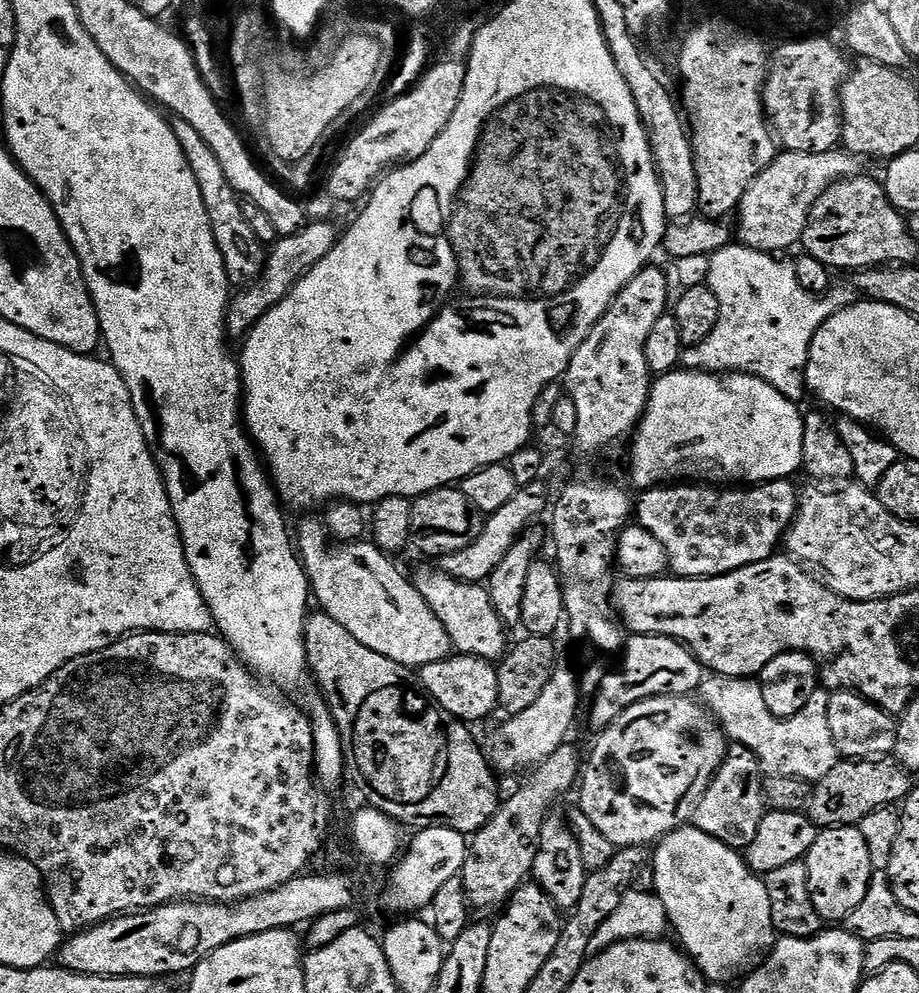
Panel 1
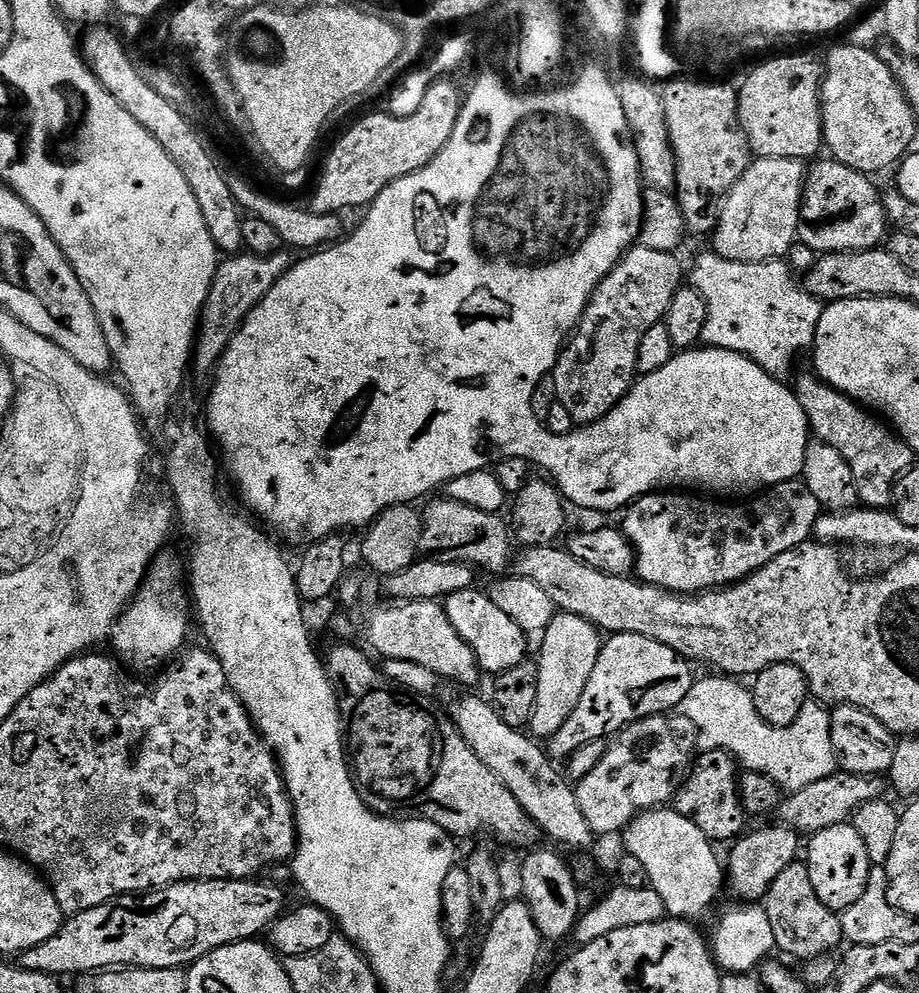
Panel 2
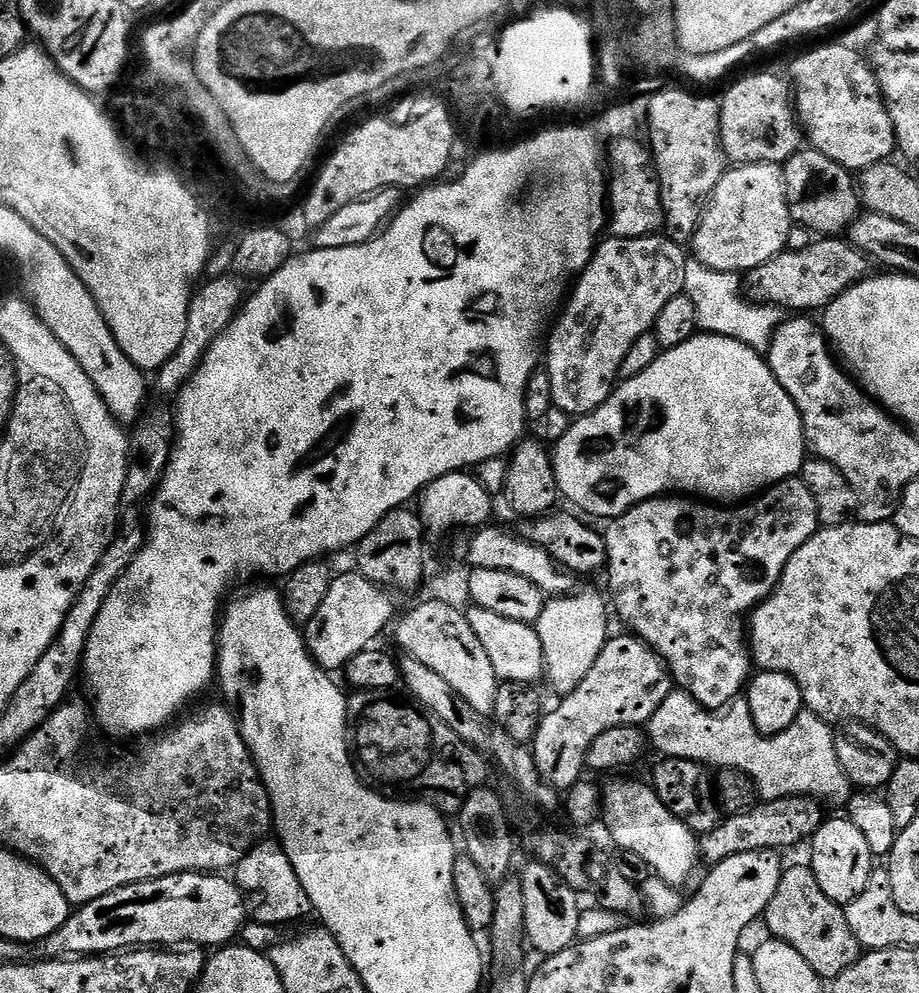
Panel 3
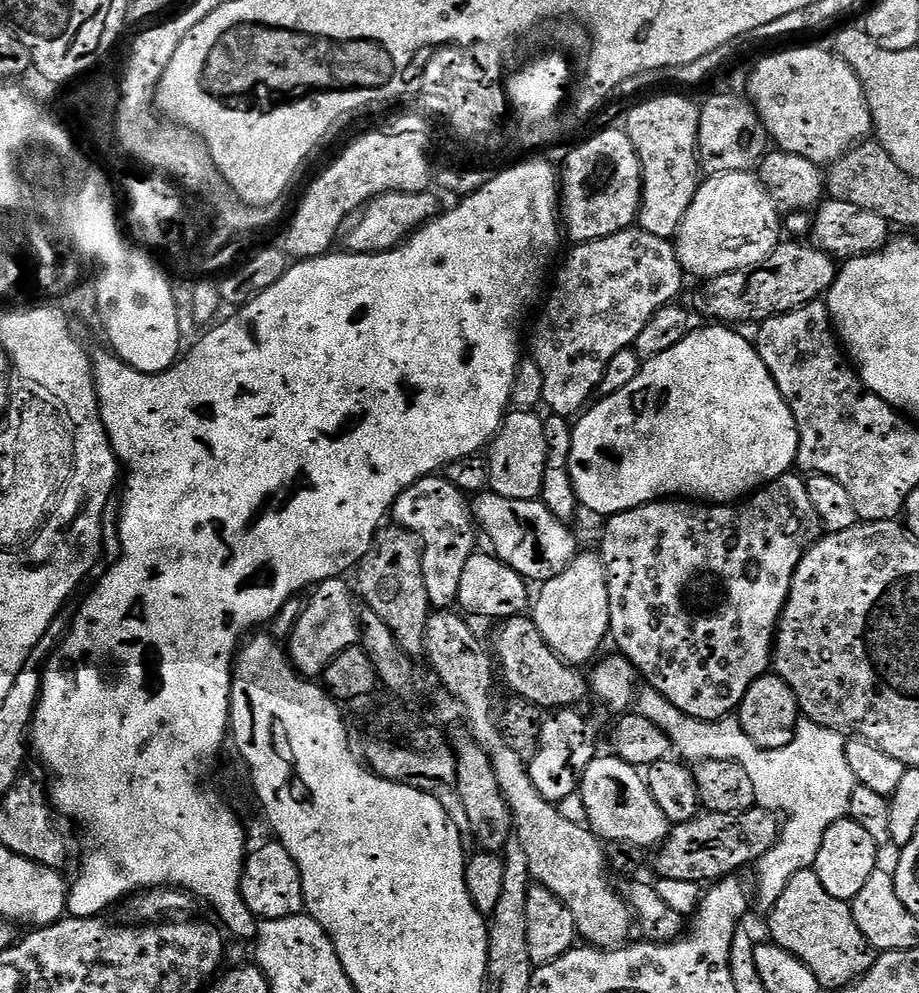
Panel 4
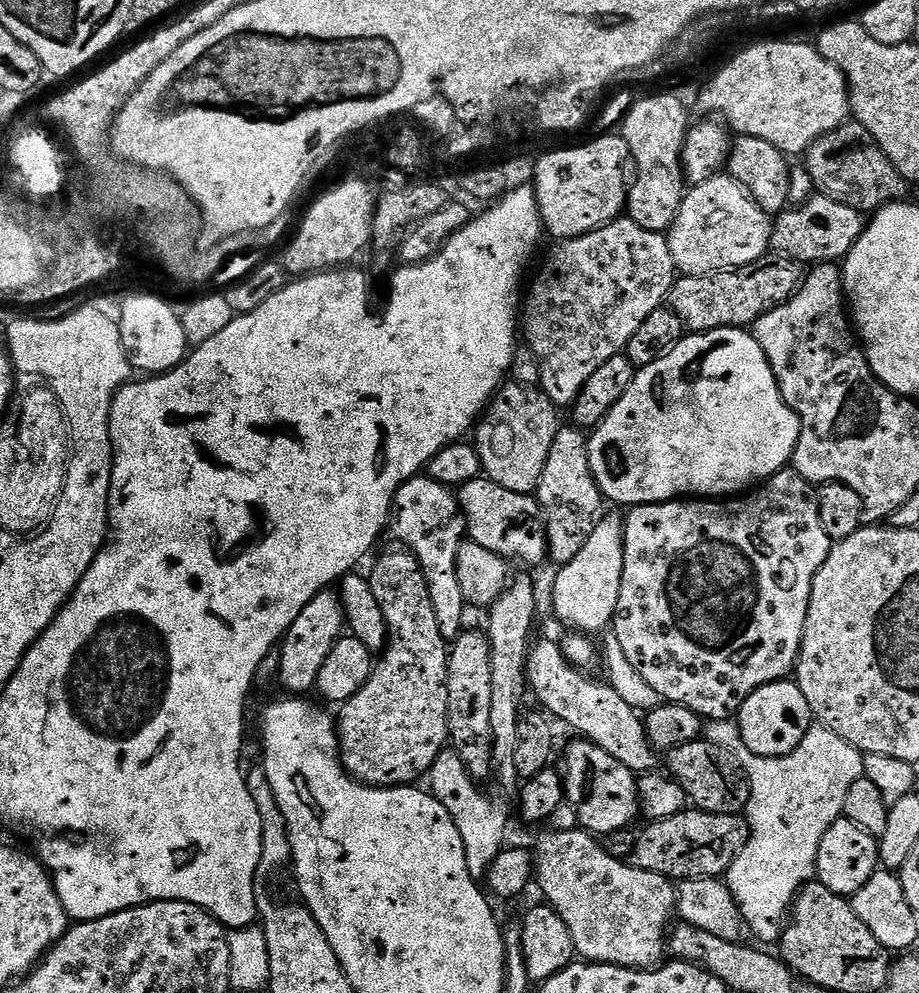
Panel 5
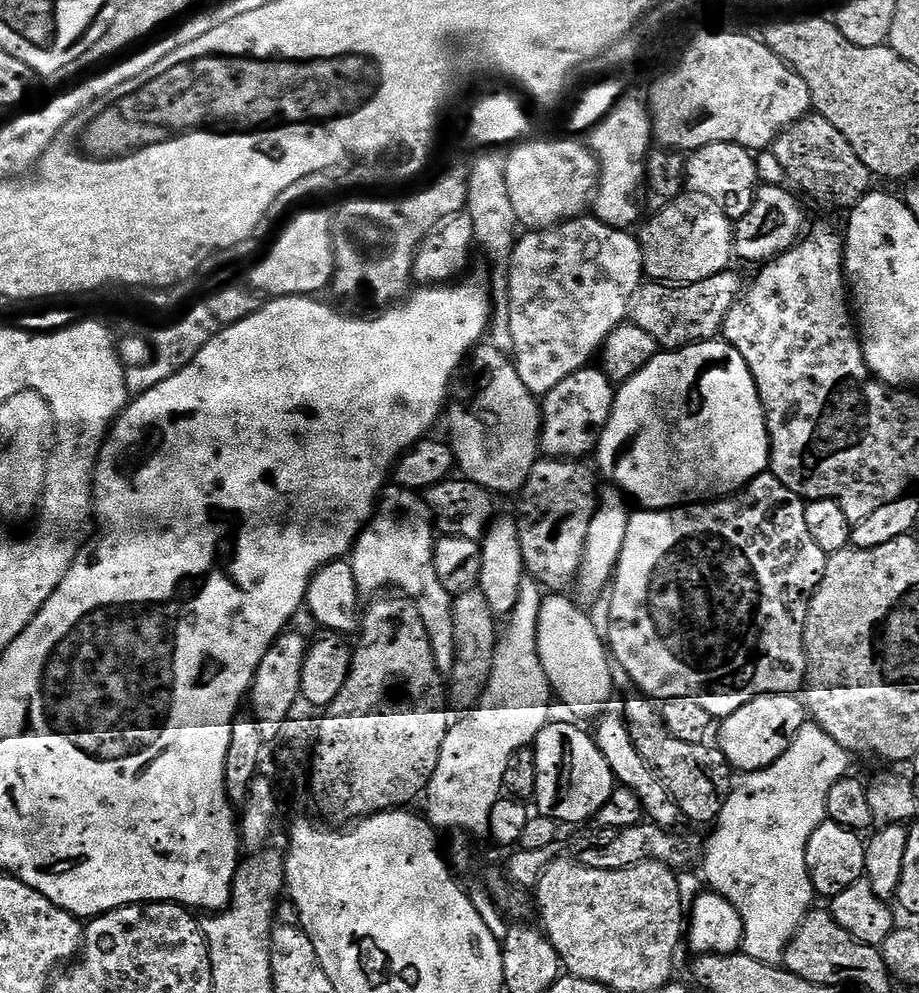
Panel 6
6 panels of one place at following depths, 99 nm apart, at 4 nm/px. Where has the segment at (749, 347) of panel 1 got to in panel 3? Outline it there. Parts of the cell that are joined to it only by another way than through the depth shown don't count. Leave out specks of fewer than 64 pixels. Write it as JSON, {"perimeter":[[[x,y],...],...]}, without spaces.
{"perimeter":[[[690,258],[683,286],[683,295],[697,307],[699,329],[707,335],[732,337],[756,351],[766,352],[772,344],[773,334],[783,323],[783,311],[777,306],[754,305],[748,300],[739,273],[710,270],[695,258]]]}

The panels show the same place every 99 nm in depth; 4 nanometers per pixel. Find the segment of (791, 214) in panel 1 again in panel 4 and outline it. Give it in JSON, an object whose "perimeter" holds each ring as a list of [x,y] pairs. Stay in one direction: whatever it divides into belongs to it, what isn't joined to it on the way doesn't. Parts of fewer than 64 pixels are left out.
{"perimeter":[[[755,171],[751,172],[731,172],[730,174],[718,174],[717,176],[709,175],[707,179],[701,183],[700,189],[696,191],[694,202],[690,204],[690,210],[686,212],[686,218],[682,220],[682,226],[676,232],[674,237],[674,247],[676,249],[676,257],[680,260],[681,266],[689,277],[701,276],[704,282],[713,280],[716,276],[722,274],[730,274],[731,272],[746,272],[750,268],[757,268],[767,256],[782,242],[782,212],[778,207],[772,195],[768,193],[768,187],[760,181],[759,175]]]}

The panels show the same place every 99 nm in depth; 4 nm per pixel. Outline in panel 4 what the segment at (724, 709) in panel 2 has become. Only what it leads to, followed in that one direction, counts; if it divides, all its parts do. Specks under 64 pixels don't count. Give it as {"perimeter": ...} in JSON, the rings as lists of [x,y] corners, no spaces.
{"perimeter":[[[651,690],[639,693],[638,714],[642,718],[650,718],[654,726],[673,738],[712,736],[697,746],[695,759],[734,760],[741,764],[754,782],[757,805],[783,817],[780,839],[754,868],[761,902],[765,906],[775,904],[794,874],[813,867],[826,830],[834,826],[834,822],[847,817],[850,794],[854,794],[858,783],[847,761],[845,737],[804,718],[796,726],[796,737],[786,746],[759,748],[735,719],[724,718],[716,722],[720,724],[703,724],[703,719],[688,716],[661,692]]]}

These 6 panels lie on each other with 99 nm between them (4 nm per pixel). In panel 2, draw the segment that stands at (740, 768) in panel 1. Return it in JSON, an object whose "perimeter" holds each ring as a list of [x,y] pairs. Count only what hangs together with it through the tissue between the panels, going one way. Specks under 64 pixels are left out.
{"perimeter":[[[722,750],[701,751],[699,755],[696,765],[692,768],[692,773],[690,773],[690,768],[674,793],[674,809],[683,818],[694,822],[695,826],[698,826],[698,829],[702,830],[711,841],[735,841],[746,832],[746,827],[744,828],[746,813],[740,801],[738,761],[729,752]]]}

